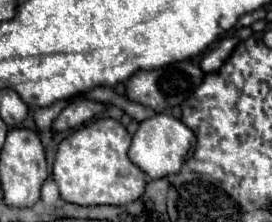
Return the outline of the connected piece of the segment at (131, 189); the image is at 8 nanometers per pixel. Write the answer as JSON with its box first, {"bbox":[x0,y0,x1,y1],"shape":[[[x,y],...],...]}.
{"bbox":[52,118,146,206],"shape":[[[100,118],[74,130],[68,138],[60,142],[52,166],[52,176],[60,188],[62,200],[78,206],[122,206],[126,202],[138,200],[144,194],[146,174],[142,174],[142,170],[138,170],[138,166],[130,162],[128,148],[130,134],[120,122],[112,118]]]}

